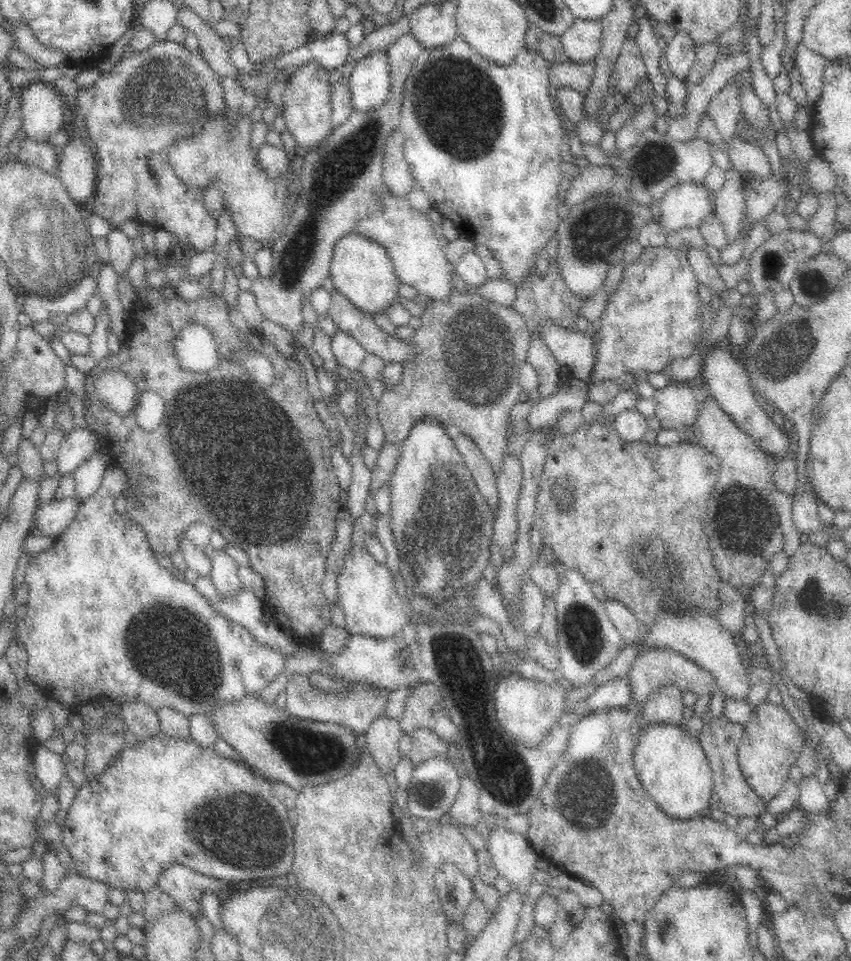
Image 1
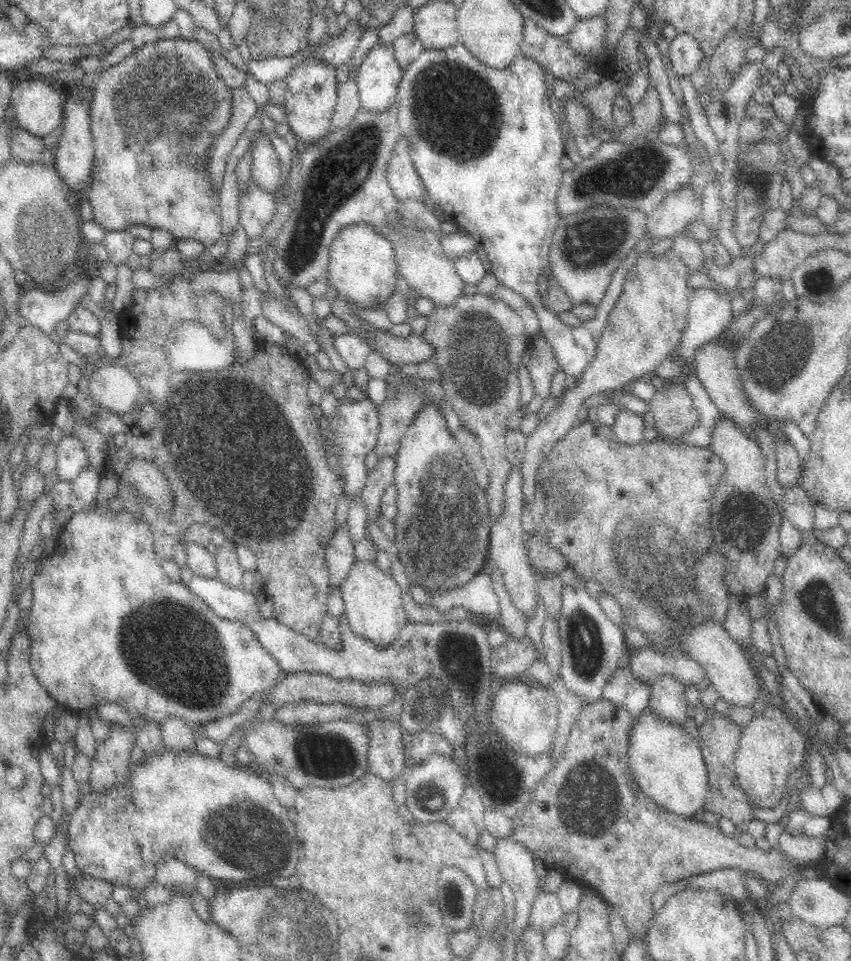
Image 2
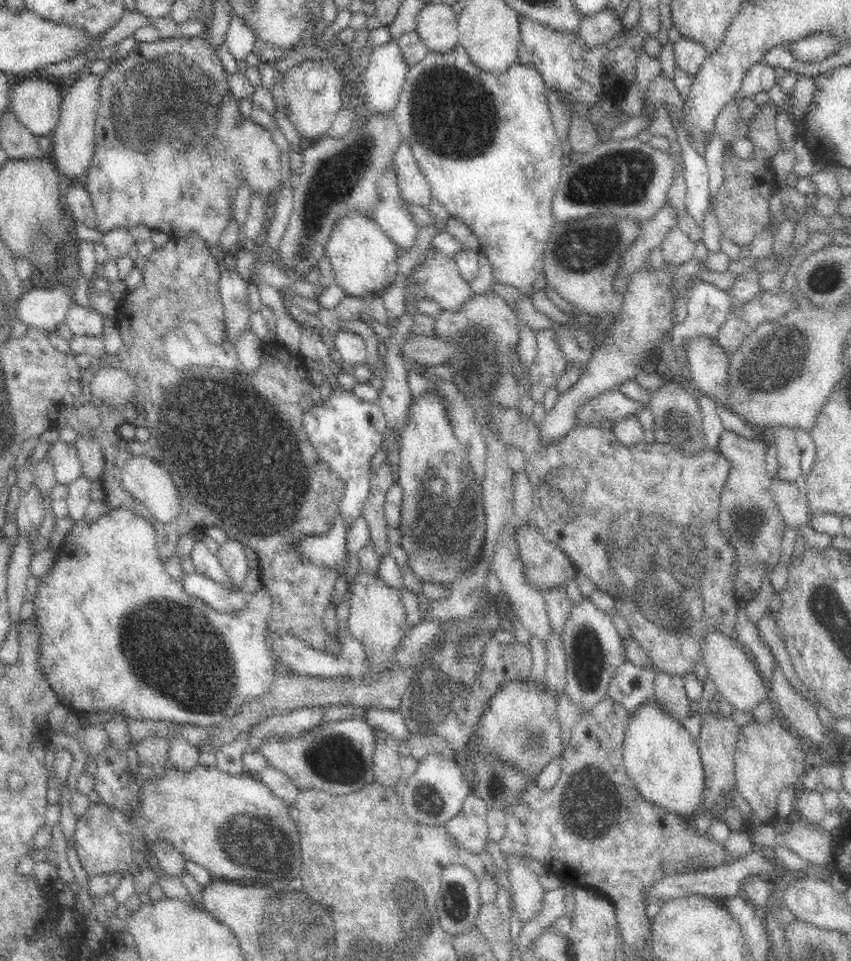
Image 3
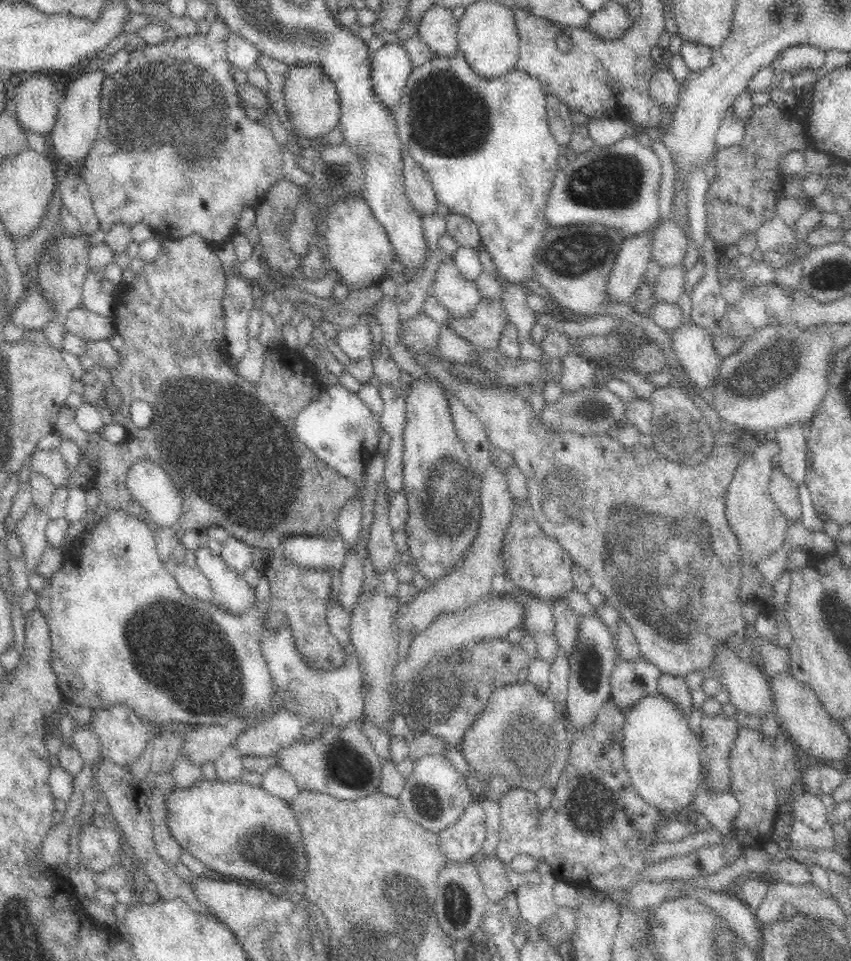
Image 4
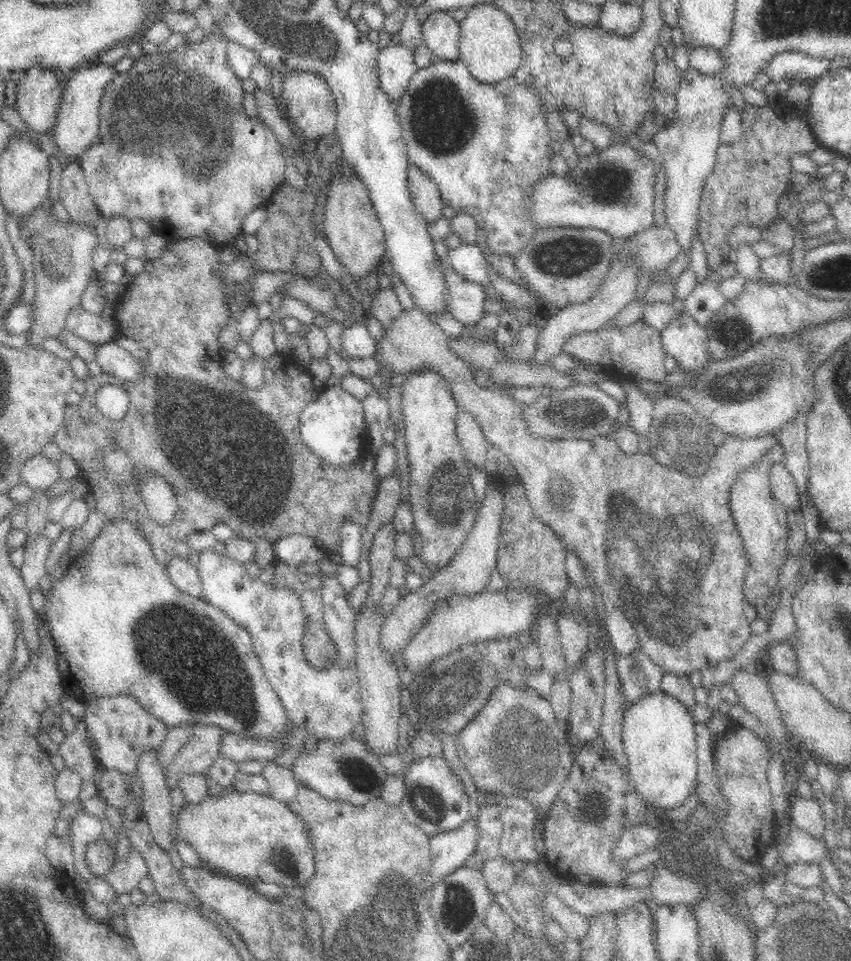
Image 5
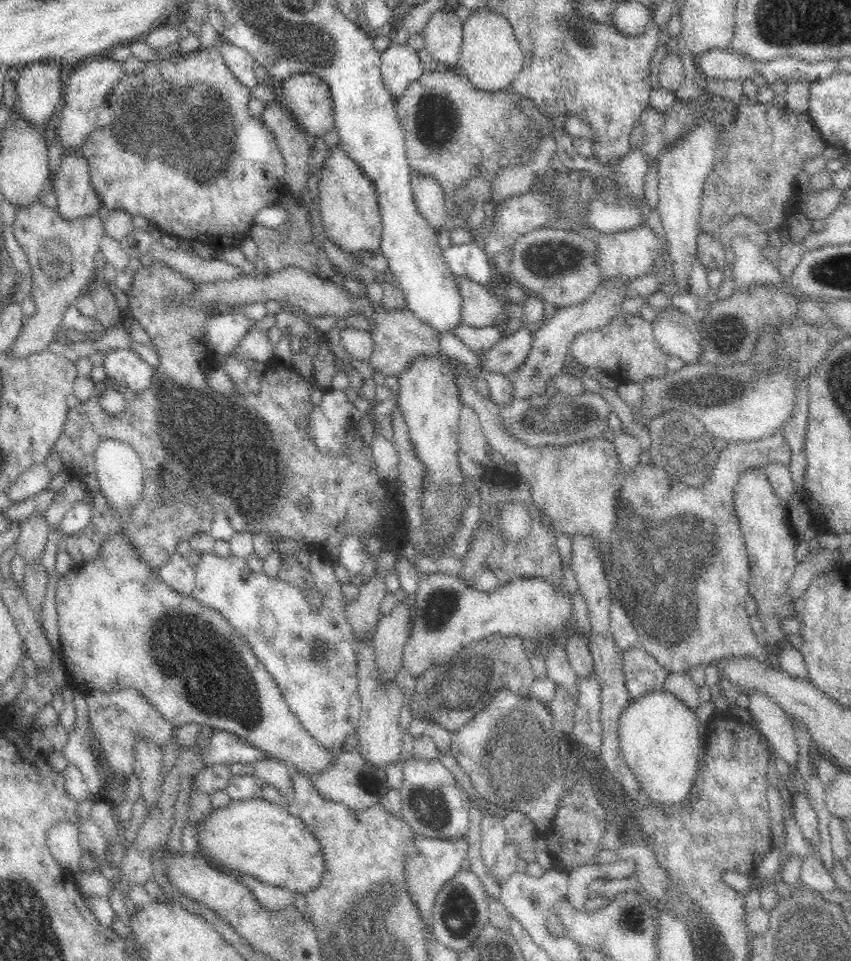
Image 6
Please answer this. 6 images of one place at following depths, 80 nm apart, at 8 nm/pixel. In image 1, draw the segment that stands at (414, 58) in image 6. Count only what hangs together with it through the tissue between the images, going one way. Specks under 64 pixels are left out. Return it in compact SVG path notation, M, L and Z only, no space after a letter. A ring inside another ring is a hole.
M376 50L366 54L356 63L352 76L347 82L350 84L350 90L353 96L353 108L370 114L378 110L387 103L392 90L392 72L389 63L389 56L384 50Z

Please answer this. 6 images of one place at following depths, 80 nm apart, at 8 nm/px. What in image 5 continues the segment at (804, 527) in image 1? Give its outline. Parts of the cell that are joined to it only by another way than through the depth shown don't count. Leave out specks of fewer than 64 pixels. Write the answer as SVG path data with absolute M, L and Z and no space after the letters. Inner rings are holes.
M782 459L772 462L768 474L773 497L787 509L796 510L796 508L799 508L799 492L796 483Z

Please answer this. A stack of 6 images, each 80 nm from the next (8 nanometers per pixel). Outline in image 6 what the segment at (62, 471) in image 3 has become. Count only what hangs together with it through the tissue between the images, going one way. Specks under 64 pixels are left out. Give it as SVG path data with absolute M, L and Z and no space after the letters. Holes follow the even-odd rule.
M32 465L16 478L14 484L4 488L2 492L9 498L10 506L13 507L48 489L50 480L50 472L46 465Z

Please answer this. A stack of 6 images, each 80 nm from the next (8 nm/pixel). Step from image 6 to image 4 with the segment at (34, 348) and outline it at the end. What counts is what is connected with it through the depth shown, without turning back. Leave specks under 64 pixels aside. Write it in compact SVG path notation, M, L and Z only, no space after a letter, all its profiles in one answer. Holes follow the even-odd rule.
M59 226L50 233L34 263L38 270L38 287L40 287L43 298L47 300L47 304L53 312L53 318L41 331L50 341L50 345L60 351L63 350L66 320L72 310L81 307L84 282L90 272L89 254L92 243L88 237L89 235L84 234L82 230L70 234Z

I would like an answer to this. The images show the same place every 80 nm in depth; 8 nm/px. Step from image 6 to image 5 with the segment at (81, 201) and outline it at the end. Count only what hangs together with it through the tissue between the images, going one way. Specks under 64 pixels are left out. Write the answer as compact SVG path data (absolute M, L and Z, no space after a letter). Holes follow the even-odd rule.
M78 159L62 165L59 201L65 206L72 222L95 226L101 217L87 188L85 172Z

